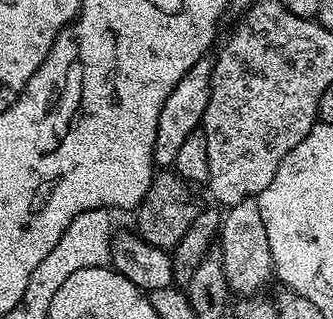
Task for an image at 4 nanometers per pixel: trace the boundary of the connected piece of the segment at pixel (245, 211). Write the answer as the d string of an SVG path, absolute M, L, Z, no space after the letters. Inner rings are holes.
M251 198L242 204L231 204L225 209L222 230L216 244L222 253L224 274L231 293L249 298L261 293L265 289L262 287L272 280L274 259L268 246L268 234L264 234L264 218L260 218L257 199Z

